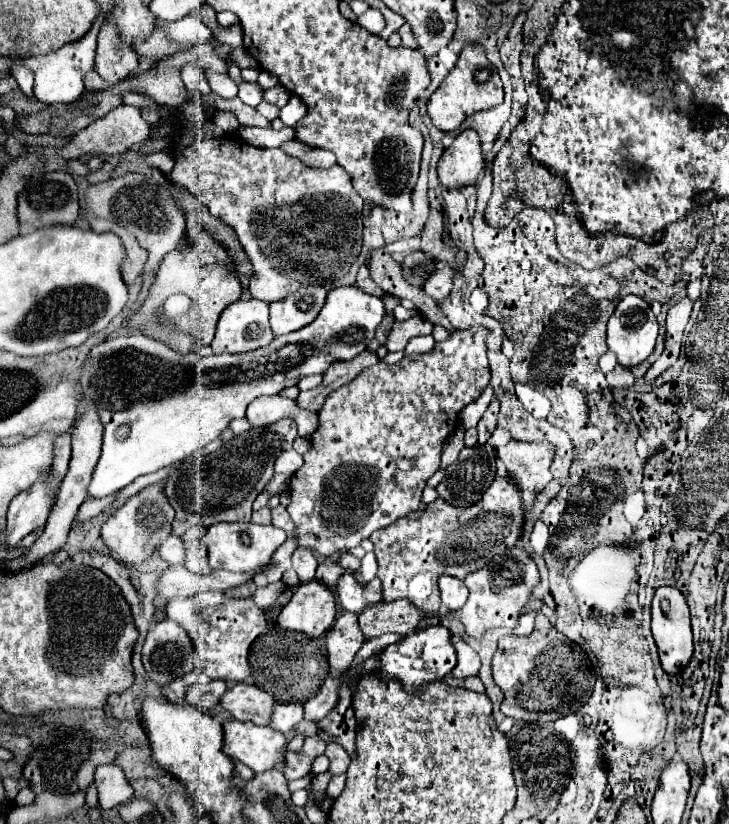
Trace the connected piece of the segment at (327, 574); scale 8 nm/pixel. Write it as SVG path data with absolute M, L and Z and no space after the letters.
M322 560L316 568L316 580L334 588L342 572L344 572L344 568L340 568L340 564L336 564L336 560Z

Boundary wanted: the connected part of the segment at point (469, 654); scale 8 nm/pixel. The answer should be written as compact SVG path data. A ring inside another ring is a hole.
M454 638L454 646L458 652L458 664L454 666L452 674L456 678L468 678L468 676L476 676L480 670L480 658L478 654L462 640L462 638Z

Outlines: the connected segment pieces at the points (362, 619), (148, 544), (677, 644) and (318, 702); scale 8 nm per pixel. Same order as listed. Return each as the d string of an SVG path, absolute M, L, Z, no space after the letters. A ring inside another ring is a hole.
M402 599L366 606L364 612L358 616L358 624L366 640L386 632L408 636L418 628L418 622L422 616L424 614L409 600Z
M148 486L136 496L132 496L122 508L118 508L108 522L102 526L102 540L108 550L118 556L120 562L128 566L140 566L146 562L158 544L170 536L174 522L174 508L170 506L164 490L160 486Z
M660 586L654 592L654 600L652 600L652 636L654 636L656 646L658 646L662 668L670 676L678 674L690 662L694 646L692 646L692 628L690 628L688 604L686 604L682 592L674 586Z
M328 676L328 678L326 678L324 686L320 688L320 692L318 692L312 700L308 700L308 702L304 704L306 720L320 722L320 720L336 706L336 702L338 702L338 686L340 686L342 680L344 680L344 676L338 676L338 678Z

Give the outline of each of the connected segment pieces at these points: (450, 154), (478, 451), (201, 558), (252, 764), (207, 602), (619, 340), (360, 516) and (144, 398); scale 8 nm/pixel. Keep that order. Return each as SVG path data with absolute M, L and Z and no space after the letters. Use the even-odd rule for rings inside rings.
M462 130L438 160L438 180L446 188L476 184L484 172L480 138L474 130Z
M490 444L464 448L458 460L446 468L444 480L436 486L438 498L452 506L476 504L496 478L496 450Z
M198 540L198 542L186 542L186 568L194 574L206 574L208 564L208 548Z
M238 720L224 722L224 752L232 760L244 762L256 774L282 766L286 744L288 738L270 726Z
M204 592L192 598L178 598L166 606L168 618L188 626L194 642L196 670L208 678L226 682L244 682L250 676L248 650L250 644L266 632L266 616L250 598L228 598L224 592Z
M634 294L622 298L608 320L608 348L610 352L616 354L618 364L632 368L644 362L656 346L656 336L658 336L658 322L650 306L640 296L634 296Z
M476 326L470 330L462 330L462 332L452 332L448 340L444 342L436 342L432 352L428 354L412 354L412 356L404 356L398 364L384 364L378 362L376 366L370 366L366 370L362 370L350 384L334 390L328 394L320 414L320 426L318 430L312 434L310 438L310 450L304 454L304 464L302 468L294 474L294 478L290 480L290 504L288 504L288 514L296 524L296 534L300 540L300 546L308 546L312 548L318 556L336 556L342 554L354 546L358 546L364 538L368 538L374 530L384 528L388 524L392 524L394 520L406 516L408 512L414 512L420 508L420 496L422 490L426 486L426 480L440 468L440 452L444 446L444 440L456 430L458 426L458 412L474 402L476 398L480 398L480 394L484 392L484 388L490 382L490 368L488 368L488 358L486 358L486 336L488 330Z
M342 286L334 288L328 294L322 312L312 324L296 332L278 336L268 346L256 348L254 352L246 354L210 354L210 356L202 356L198 352L180 354L170 346L144 334L108 338L102 344L96 344L80 368L84 400L96 406L96 410L100 412L100 422L104 424L102 456L92 474L88 496L104 498L116 490L126 488L134 478L142 474L156 472L164 466L182 462L186 456L194 454L196 450L216 440L220 432L228 428L230 420L244 418L248 404L256 396L278 394L282 388L298 384L298 378L324 374L326 368L336 360L352 360L354 356L366 350L366 344L374 338L374 332L382 322L384 314L386 310L382 298L362 292L358 286ZM120 424L130 424L130 436L126 440L116 438L116 428Z

